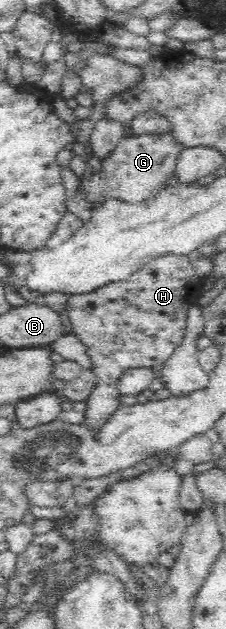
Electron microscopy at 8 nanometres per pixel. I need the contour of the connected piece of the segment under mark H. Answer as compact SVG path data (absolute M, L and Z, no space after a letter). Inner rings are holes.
M166 254L154 257L124 281L103 285L92 293L81 296L70 296L67 299L68 317L72 324L73 333L86 346L86 354L90 356L91 370L96 374L96 385L85 400L86 409L84 421L81 423L85 429L100 435L104 425L118 411L121 406L122 392L119 385L122 374L130 368L154 367L162 365L174 349L180 345L187 326L190 303L192 303L191 286L196 285L198 279L190 271L191 260L187 256Z

